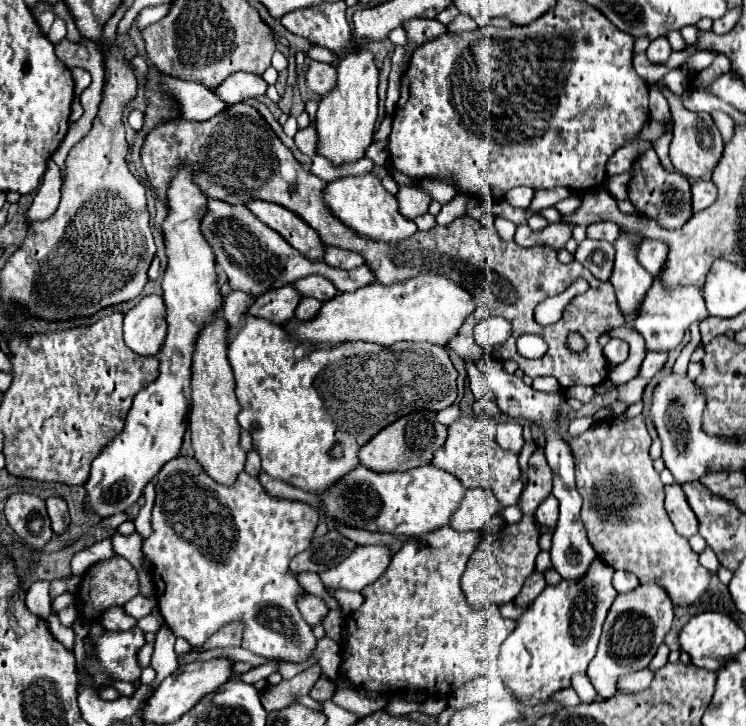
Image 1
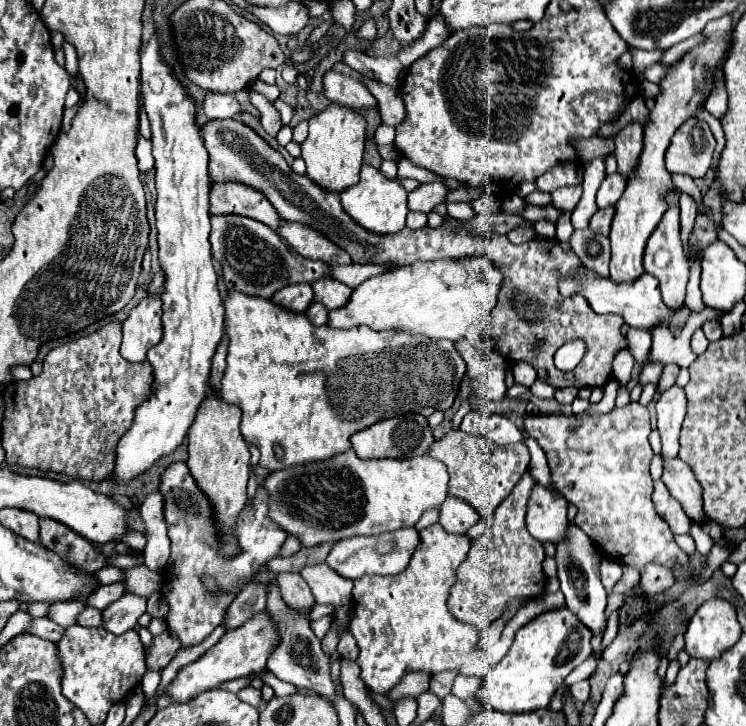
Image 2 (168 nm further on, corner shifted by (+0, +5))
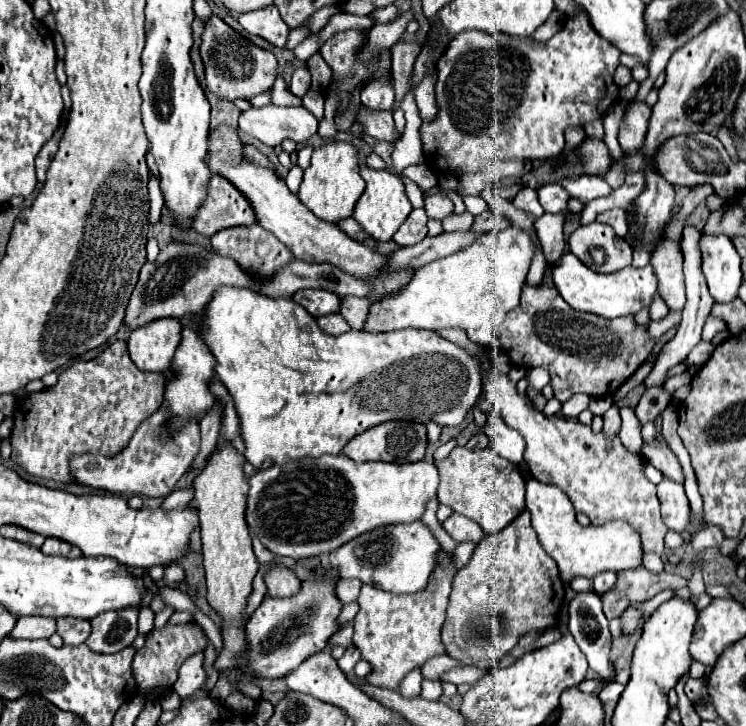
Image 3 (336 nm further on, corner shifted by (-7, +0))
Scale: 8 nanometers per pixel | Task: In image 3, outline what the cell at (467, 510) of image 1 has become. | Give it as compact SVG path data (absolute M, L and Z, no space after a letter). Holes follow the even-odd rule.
M453 513L447 521L443 521L443 529L457 541L471 541L471 543L479 543L483 539L483 531L481 527L471 521L469 517L465 515L459 515L459 513Z

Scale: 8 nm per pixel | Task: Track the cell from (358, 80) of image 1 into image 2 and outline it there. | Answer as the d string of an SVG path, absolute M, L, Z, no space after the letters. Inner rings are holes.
M332 102L326 110L314 114L310 120L310 134L302 142L302 158L306 160L306 174L318 186L342 192L358 182L362 154L366 144L366 118L350 106Z

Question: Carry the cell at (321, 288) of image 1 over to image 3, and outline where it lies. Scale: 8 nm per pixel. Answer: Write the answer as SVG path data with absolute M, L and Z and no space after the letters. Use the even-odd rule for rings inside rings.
M341 297L341 315L345 317L345 321L351 325L351 329L357 329L361 331L365 321L367 321L367 315L369 315L369 307L371 307L371 301L367 297Z

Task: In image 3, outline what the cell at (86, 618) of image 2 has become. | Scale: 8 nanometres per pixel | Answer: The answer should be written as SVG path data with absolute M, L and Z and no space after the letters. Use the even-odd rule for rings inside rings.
M57 619L57 633L61 635L65 645L81 645L87 639L87 633L91 633L89 629L89 621L83 619Z

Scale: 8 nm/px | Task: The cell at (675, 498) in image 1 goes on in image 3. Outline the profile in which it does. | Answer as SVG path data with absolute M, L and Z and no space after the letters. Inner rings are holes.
M663 479L657 485L657 497L661 501L661 515L665 525L677 533L685 531L689 519L689 499L683 491L683 485Z

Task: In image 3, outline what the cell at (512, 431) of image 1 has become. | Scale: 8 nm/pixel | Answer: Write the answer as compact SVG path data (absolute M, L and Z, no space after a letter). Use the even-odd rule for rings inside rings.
M491 411L487 415L487 423L485 423L485 435L489 439L489 447L493 447L503 459L521 465L523 463L523 437L519 435L519 431L507 427L507 423L503 421L503 417L499 415L499 411Z

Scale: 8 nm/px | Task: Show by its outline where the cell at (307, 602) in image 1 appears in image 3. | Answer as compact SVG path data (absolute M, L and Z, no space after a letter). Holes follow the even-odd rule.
M271 567L263 579L267 585L269 597L291 597L301 587L299 577L285 567Z

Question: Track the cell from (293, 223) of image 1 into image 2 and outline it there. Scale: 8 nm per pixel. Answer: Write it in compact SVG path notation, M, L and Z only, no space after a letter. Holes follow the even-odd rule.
M238 182L212 184L210 212L212 214L240 214L240 216L256 218L258 222L264 222L272 230L278 230L278 226L284 224L284 218L274 210L274 206L268 202L264 194Z

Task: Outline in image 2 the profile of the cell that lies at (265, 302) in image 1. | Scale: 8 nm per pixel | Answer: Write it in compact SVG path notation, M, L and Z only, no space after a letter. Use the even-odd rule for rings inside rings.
M290 284L290 286L284 286L280 288L274 296L272 296L272 302L278 304L280 308L284 310L290 310L290 312L304 312L310 302L312 302L314 294L312 294L312 286L304 286L304 284Z

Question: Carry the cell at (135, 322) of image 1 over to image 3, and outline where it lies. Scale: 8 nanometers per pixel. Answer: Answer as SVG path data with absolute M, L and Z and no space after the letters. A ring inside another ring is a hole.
M157 319L151 321L147 327L135 329L127 341L129 357L141 371L153 371L153 373L165 373L171 367L173 355L181 343L181 323L177 319Z

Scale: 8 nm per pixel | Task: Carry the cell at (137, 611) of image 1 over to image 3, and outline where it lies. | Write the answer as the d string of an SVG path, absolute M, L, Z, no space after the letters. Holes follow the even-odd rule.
M109 611L91 619L91 635L85 645L95 653L117 653L137 637L139 611Z

